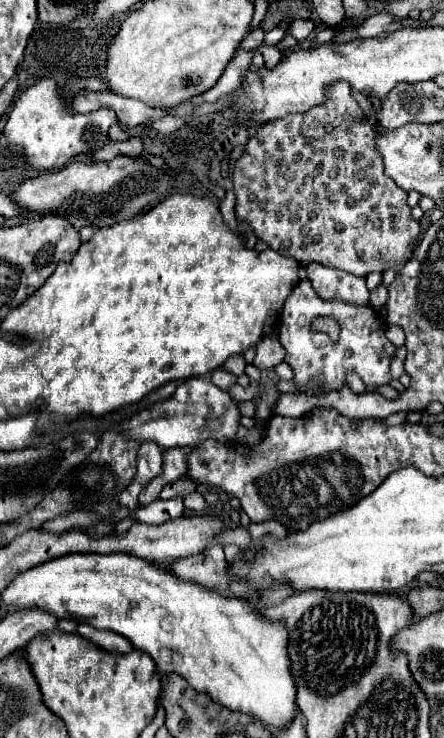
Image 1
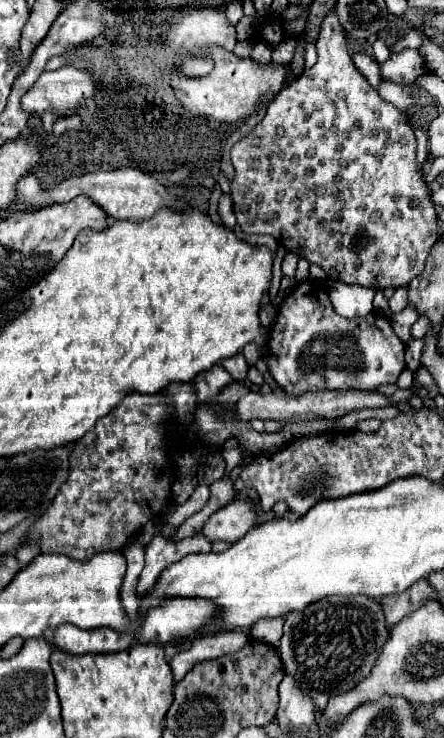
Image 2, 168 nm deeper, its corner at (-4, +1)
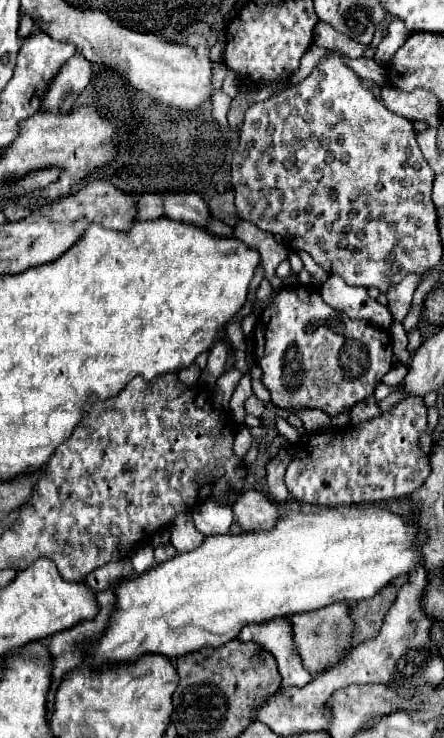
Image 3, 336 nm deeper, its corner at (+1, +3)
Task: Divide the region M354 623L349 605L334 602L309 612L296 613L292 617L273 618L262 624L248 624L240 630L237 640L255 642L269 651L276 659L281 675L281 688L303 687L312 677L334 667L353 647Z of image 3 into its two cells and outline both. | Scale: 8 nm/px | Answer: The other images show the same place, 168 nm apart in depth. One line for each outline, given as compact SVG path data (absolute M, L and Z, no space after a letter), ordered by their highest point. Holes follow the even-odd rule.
M334 602L316 610L296 613L291 617L291 623L296 650L306 671L313 677L327 668L334 667L353 647L354 623L350 618L348 603Z
M291 617L248 624L240 630L237 640L255 642L274 656L281 675L281 688L303 687L312 680L295 647Z

